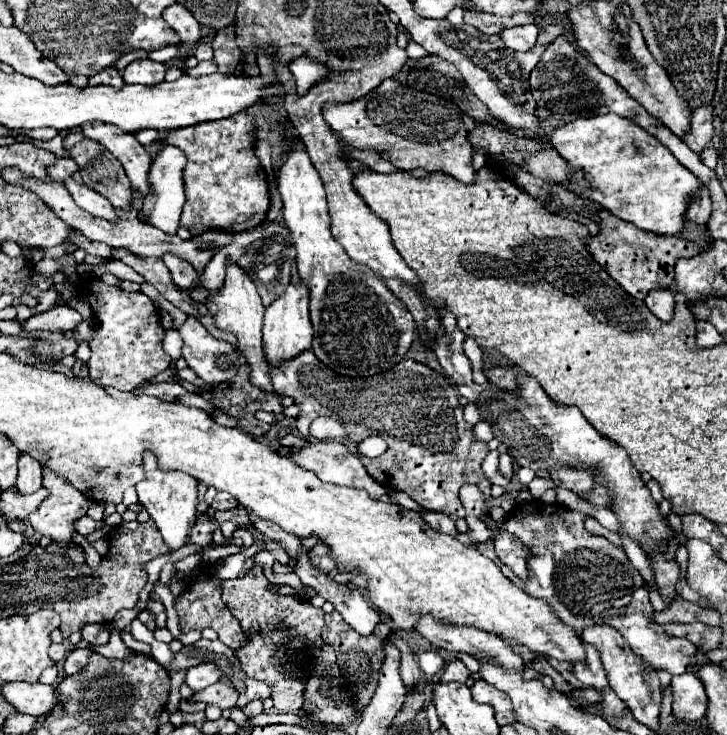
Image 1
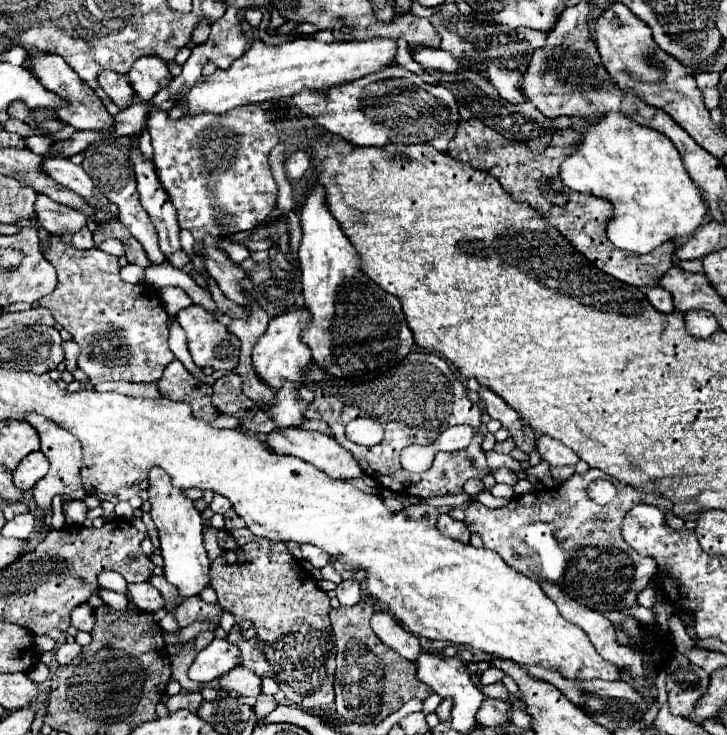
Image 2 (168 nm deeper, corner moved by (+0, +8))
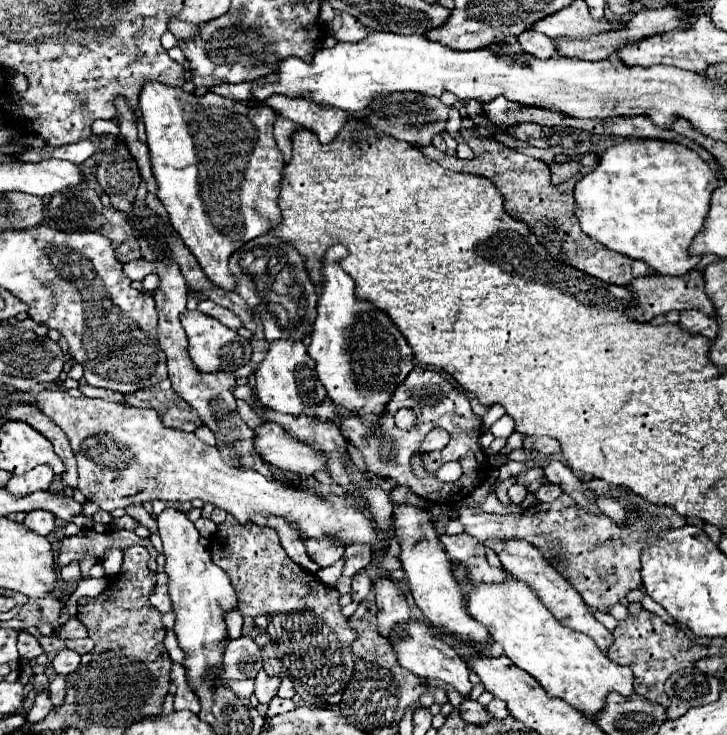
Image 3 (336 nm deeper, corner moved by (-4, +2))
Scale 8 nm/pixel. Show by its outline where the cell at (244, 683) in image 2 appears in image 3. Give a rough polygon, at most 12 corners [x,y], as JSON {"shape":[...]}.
{"shape":[[260,670],[256,694],[260,704],[268,704],[276,696],[280,680]]}

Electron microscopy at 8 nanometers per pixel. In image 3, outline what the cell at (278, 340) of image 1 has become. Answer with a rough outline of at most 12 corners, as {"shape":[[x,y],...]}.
{"shape":[[274,340],[254,376],[276,412],[314,416],[326,400],[300,340]]}

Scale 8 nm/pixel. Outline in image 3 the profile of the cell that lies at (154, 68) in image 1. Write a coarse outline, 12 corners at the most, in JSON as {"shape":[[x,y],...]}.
{"shape":[[146,80],[174,230],[216,286],[280,224],[276,112]]}

